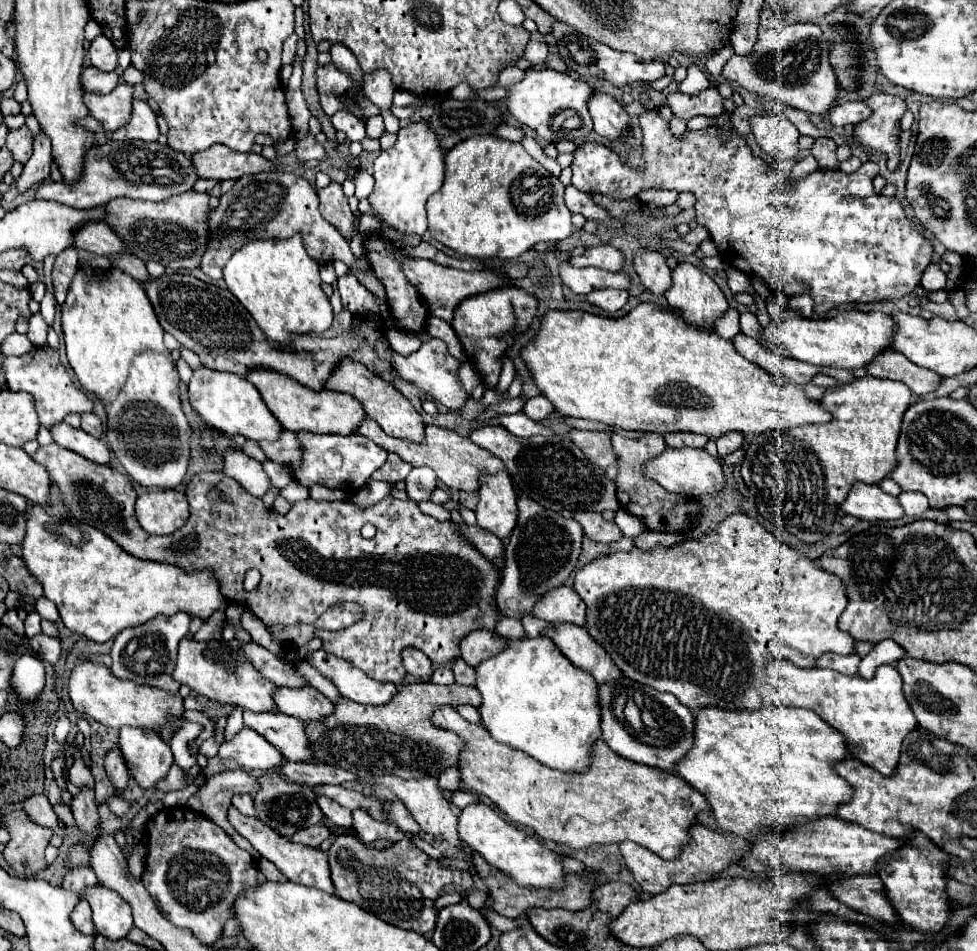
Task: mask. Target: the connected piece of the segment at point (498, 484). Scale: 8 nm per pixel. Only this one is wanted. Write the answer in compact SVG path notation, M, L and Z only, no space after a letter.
M506 470L498 474L482 474L480 478L480 502L476 508L478 526L490 530L500 540L506 540L516 526L516 490Z

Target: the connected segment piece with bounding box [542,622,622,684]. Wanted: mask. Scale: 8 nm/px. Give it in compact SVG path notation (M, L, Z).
M570 622L552 624L552 628L542 630L544 636L556 642L560 652L578 668L590 672L598 684L620 678L622 672L616 668L612 658L604 652L604 648L594 642L588 632Z

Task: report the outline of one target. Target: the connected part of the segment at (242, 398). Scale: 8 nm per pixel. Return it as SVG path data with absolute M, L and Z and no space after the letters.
M200 366L192 372L188 384L188 396L192 408L202 416L202 420L224 434L232 434L232 436L240 434L246 436L248 440L258 442L258 440L276 440L282 432L282 426L270 414L254 384L250 384L246 378L238 378L238 374L216 372L206 366Z

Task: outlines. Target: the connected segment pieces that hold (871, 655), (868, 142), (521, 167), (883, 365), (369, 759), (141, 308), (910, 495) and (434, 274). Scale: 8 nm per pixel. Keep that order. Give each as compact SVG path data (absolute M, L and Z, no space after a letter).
M882 640L874 644L874 648L860 660L858 666L858 676L862 678L872 678L874 670L882 664L892 664L904 656L904 650L894 642L894 640Z
M876 92L864 100L872 114L866 122L854 126L854 142L878 150L890 158L900 156L900 120L906 112L906 102L898 96Z
M494 134L472 136L444 156L446 176L438 194L430 196L426 204L428 210L428 230L434 240L452 248L460 256L470 256L478 260L516 260L524 252L530 252L538 242L546 240L566 240L576 236L580 230L572 224L572 212L564 204L564 184L560 178L552 176L542 164L538 164L520 142L508 142Z
M896 350L878 352L874 362L868 362L864 368L870 376L904 382L918 396L936 390L936 386L940 384L940 376L936 372L910 362L906 356L898 354Z
M412 682L402 686L394 698L382 706L358 704L348 698L340 698L334 706L334 714L306 722L306 738L310 738L314 762L340 766L354 772L358 778L378 778L386 774L398 778L438 776L444 768L456 766L464 742L460 736L432 726L430 714L444 704L472 704L478 708L480 700L482 698L474 686L462 686L456 682L450 686Z
M110 268L110 274L100 282L96 276L86 276L82 270L76 272L68 298L62 304L62 330L66 342L68 362L82 384L82 388L104 404L108 414L108 424L104 438L124 470L146 488L172 490L184 476L190 462L190 436L192 428L186 414L182 412L180 392L178 392L178 370L170 356L170 350L164 346L164 330L158 324L158 318L148 302L142 286L128 274Z
M902 492L898 496L898 500L900 500L900 506L904 508L904 512L914 518L922 516L922 512L928 508L928 498L924 498L924 494L920 494L920 492Z
M396 252L394 258L400 262L400 268L402 268L402 272L406 274L408 282L410 282L410 284L424 296L424 300L428 302L430 314L432 314L432 316L438 316L438 318L442 318L442 320L446 320L446 322L452 320L454 308L456 308L464 298L506 284L502 278L498 278L494 272L488 272L488 270L464 272L464 270L440 266L440 264L436 264L436 262L430 262L430 260L412 258L412 256L406 256L404 252Z

